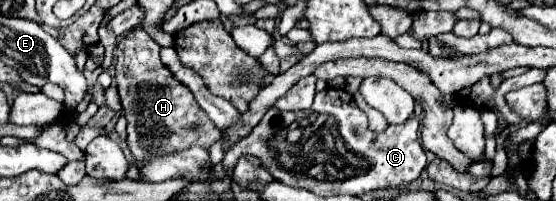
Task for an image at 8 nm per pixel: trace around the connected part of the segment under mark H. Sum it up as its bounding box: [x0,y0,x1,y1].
[115,27,221,169]

